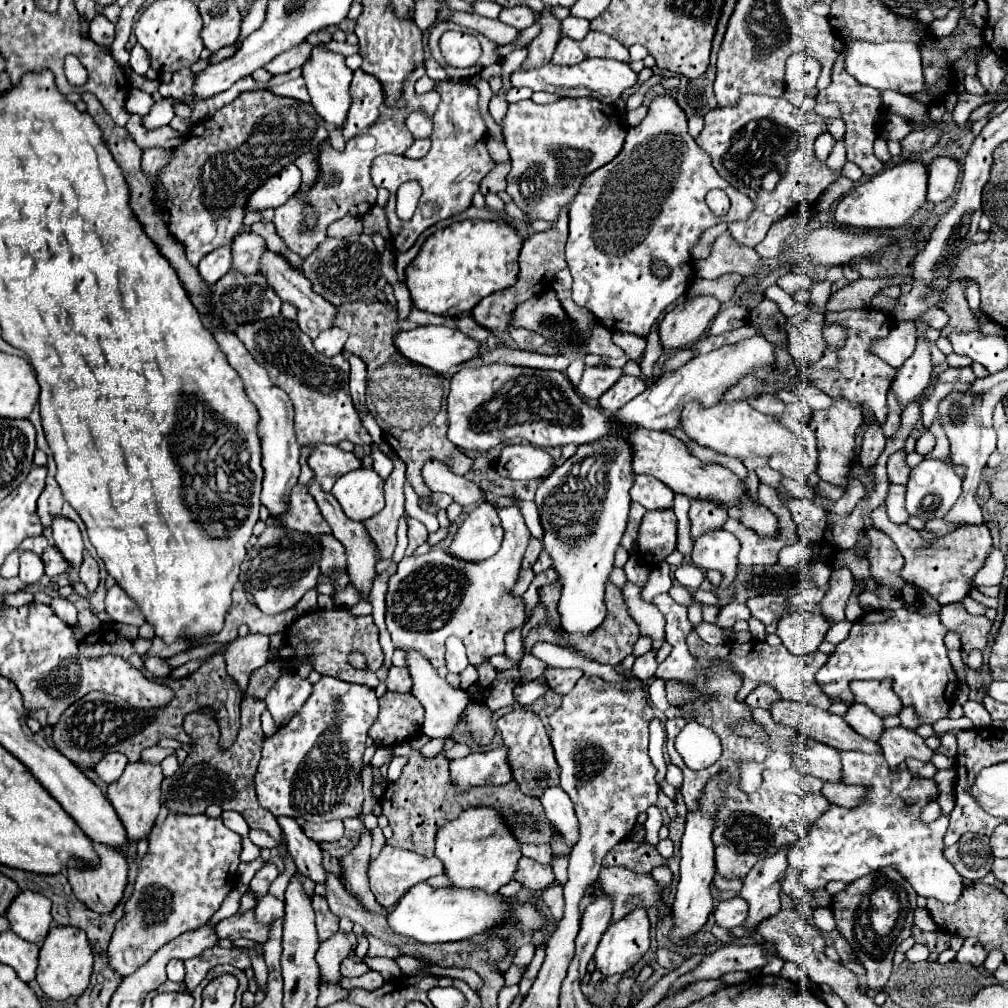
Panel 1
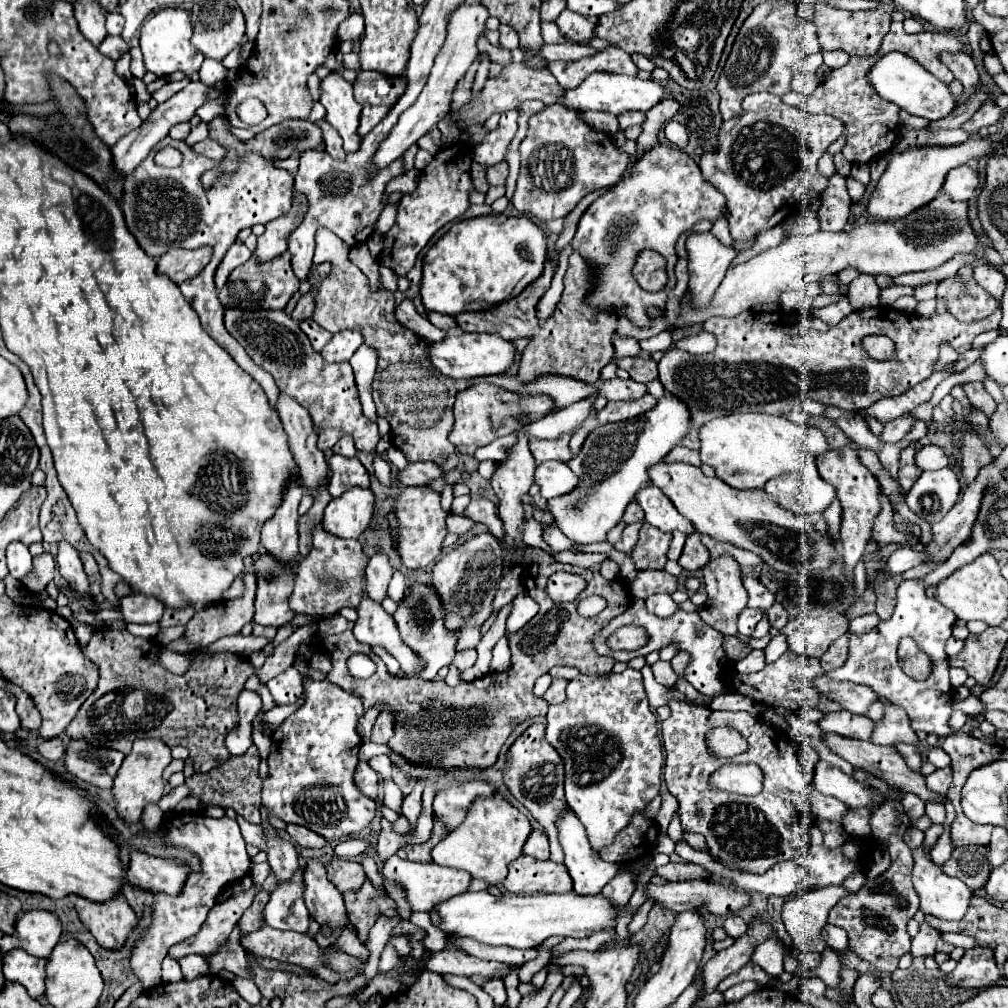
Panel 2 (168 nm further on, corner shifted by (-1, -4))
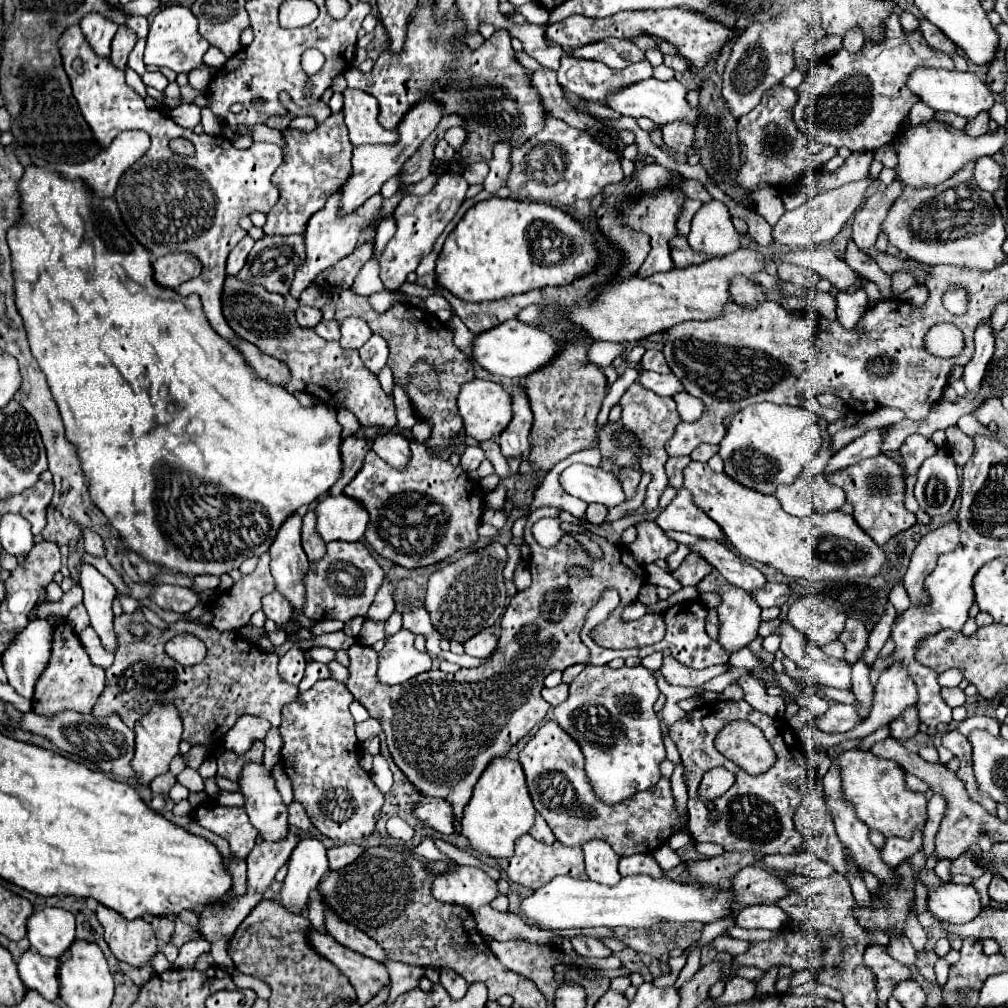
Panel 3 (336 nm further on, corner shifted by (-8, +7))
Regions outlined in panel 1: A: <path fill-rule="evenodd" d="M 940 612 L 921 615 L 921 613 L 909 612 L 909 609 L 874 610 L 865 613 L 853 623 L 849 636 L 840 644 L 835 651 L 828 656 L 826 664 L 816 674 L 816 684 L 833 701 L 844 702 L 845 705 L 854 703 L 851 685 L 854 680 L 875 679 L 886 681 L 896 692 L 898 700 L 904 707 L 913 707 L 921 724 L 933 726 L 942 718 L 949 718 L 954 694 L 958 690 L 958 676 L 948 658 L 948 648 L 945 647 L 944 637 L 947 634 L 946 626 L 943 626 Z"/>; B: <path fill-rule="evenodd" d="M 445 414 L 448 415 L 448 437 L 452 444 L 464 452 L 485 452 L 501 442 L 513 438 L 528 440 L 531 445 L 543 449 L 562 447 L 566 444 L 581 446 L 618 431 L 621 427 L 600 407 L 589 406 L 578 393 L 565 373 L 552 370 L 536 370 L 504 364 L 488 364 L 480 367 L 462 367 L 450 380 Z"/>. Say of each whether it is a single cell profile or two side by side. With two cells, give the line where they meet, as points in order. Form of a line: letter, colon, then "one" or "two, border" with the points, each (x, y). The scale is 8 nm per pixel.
A: one
B: one

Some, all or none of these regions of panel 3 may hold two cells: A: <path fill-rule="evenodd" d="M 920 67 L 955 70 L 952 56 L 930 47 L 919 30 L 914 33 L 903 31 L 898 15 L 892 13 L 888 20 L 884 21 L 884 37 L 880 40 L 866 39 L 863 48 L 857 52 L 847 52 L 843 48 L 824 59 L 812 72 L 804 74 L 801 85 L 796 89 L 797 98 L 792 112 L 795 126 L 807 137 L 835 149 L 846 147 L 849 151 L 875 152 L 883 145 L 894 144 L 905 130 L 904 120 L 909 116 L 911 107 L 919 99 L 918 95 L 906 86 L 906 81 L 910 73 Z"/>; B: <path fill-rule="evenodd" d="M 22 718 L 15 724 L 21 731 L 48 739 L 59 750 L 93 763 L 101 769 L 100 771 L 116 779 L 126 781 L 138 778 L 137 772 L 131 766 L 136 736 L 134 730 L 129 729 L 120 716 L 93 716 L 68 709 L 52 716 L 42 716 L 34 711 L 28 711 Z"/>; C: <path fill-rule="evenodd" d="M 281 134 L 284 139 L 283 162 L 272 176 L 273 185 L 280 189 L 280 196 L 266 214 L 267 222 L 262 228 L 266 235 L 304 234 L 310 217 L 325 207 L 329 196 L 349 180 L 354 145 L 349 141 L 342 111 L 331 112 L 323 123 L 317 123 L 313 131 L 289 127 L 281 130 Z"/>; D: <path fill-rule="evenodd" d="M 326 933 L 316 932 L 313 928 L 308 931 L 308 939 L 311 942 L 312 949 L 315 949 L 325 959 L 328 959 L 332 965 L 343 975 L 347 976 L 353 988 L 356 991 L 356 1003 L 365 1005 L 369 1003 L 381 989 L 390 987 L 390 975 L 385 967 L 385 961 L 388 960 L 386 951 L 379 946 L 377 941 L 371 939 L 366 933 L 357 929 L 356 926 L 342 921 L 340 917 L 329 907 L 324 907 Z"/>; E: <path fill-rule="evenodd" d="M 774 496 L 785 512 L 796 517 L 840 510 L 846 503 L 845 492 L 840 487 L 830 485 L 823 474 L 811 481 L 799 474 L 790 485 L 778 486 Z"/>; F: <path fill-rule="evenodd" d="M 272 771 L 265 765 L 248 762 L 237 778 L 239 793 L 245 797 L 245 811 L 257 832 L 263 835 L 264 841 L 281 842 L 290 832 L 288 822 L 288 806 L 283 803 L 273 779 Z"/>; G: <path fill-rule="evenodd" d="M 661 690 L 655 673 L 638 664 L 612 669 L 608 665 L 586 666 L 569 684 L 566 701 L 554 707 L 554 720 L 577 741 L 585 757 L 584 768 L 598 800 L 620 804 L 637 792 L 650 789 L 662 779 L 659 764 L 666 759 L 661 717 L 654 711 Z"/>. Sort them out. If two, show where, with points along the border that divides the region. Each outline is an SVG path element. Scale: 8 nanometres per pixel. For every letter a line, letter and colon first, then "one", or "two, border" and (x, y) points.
A: one
B: one
C: one
D: two, border (325, 933), (332, 936), (342, 946), (346, 946), (383, 964)
E: one
F: one
G: one

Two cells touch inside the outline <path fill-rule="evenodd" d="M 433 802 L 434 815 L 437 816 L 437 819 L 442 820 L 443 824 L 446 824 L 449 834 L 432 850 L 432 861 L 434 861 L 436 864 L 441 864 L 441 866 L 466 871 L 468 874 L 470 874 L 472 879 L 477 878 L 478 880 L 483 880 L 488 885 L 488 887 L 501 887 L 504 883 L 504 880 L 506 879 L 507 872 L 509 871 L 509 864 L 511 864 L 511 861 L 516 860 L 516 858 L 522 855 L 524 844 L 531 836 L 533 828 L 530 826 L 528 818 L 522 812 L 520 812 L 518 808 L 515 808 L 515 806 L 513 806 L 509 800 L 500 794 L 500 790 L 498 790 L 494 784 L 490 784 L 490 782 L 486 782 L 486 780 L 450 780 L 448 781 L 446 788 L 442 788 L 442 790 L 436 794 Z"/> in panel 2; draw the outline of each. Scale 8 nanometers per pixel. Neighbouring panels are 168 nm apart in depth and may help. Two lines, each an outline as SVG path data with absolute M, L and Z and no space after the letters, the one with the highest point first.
M450 780L446 788L442 788L434 797L434 815L437 816L437 819L442 820L443 824L446 824L447 831L452 831L466 818L470 805L474 803L476 799L494 796L497 790L494 784L490 784L490 782L486 782L486 780Z
M497 790L494 796L476 799L470 805L461 824L449 831L432 850L432 861L466 871L472 879L483 880L488 887L501 887L509 871L509 864L522 855L532 830L528 818Z

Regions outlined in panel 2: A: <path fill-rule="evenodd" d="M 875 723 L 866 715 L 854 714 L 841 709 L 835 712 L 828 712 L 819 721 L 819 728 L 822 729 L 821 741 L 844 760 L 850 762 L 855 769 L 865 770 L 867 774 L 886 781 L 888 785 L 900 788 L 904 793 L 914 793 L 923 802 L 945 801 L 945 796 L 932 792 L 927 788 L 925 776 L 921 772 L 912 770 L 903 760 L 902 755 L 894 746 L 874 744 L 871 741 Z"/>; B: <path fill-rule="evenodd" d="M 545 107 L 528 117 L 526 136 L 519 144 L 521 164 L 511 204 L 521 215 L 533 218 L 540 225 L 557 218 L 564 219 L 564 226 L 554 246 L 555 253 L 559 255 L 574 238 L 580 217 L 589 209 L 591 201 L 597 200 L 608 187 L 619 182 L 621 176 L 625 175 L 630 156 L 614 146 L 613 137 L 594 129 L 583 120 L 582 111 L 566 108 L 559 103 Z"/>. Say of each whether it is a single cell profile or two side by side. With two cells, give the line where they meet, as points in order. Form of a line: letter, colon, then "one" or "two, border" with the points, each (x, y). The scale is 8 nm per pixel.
A: two, border (824, 733), (831, 731), (839, 735), (870, 741)
B: two, border (607, 188), (605, 186), (589, 192), (563, 218)

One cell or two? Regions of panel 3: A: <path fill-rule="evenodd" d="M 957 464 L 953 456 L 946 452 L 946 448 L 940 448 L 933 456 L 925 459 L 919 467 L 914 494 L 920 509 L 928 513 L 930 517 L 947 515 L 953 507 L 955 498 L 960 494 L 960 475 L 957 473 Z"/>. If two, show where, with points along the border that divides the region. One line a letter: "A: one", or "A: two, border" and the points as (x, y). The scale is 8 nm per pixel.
A: one

